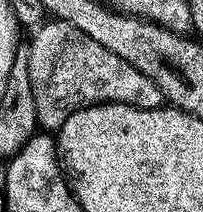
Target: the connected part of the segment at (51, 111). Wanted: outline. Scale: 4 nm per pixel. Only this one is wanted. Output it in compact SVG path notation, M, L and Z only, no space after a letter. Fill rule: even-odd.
M50 18L47 21L28 40L28 78L32 78L36 114L43 129L61 128L62 123L76 110L93 104L131 104L137 108L156 108L163 103L162 91L155 86L152 78L136 70L136 66L100 46L96 38L88 38L84 30L76 30L76 26L63 20Z

